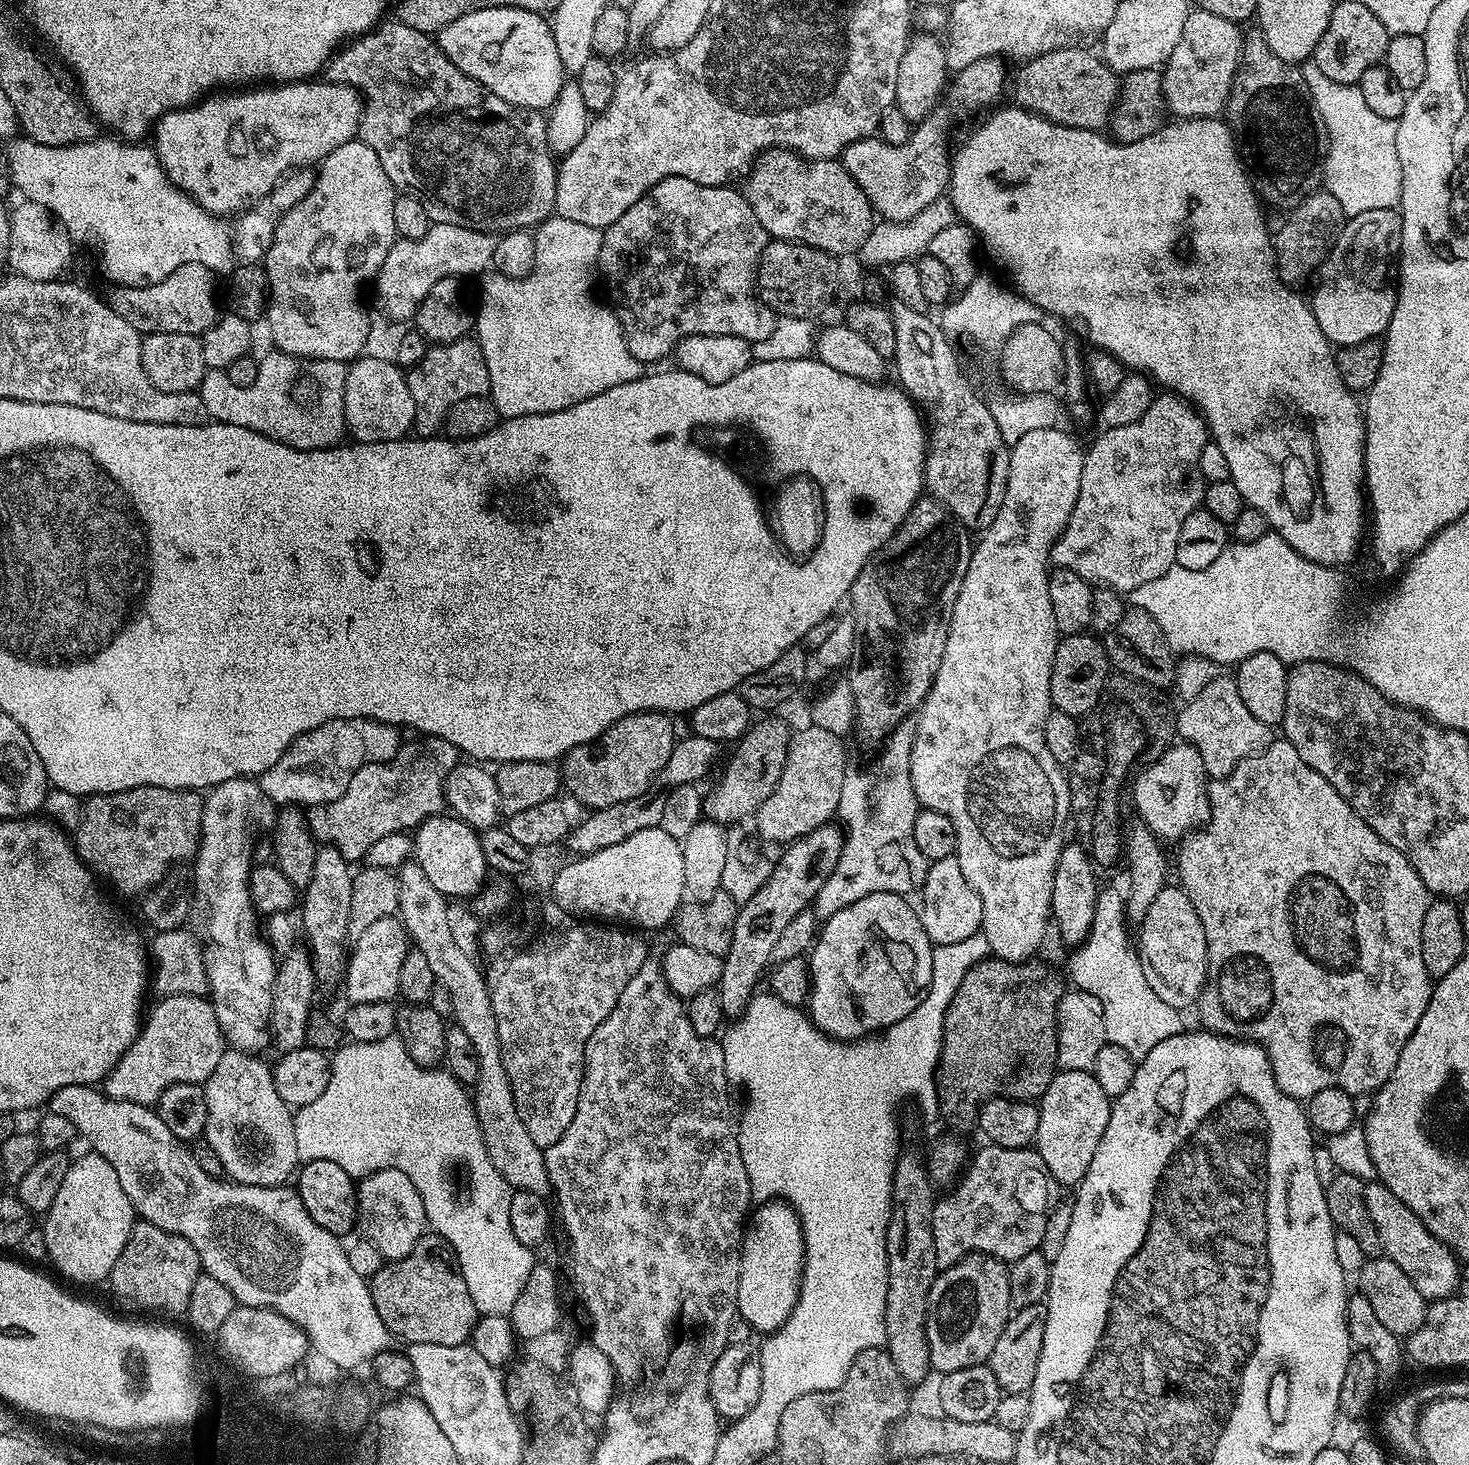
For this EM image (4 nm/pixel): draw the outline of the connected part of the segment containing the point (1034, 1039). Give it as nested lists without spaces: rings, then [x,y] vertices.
[[[989,958],[987,960],[979,960],[973,968],[966,970],[966,978],[962,978],[962,983],[958,985],[958,990],[954,994],[954,998],[950,1002],[950,1006],[944,1015],[944,1033],[942,1034],[942,1048],[940,1050],[940,1062],[936,1066],[936,1093],[940,1099],[939,1115],[944,1116],[944,1120],[956,1132],[968,1132],[977,1127],[976,1115],[980,1113],[980,1106],[987,1100],[992,1100],[995,1096],[1001,1096],[1007,1100],[1017,1102],[1036,1102],[1046,1090],[1046,1086],[1050,1086],[1053,1076],[1056,1075],[1058,1069],[1056,1067],[1056,1051],[1058,1050],[1058,1042],[1056,1041],[1056,1011],[1058,1010],[1058,1002],[1063,998],[1066,991],[1064,985],[1065,977],[1055,972],[1048,964],[1039,964],[1039,959],[1033,958],[1024,960],[1020,964],[1018,962],[1006,962],[1005,960],[997,960]]]

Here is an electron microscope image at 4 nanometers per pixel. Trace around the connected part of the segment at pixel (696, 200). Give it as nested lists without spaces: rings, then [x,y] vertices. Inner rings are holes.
[[[677,176],[666,178],[652,187],[645,196],[638,198],[638,202],[634,202],[634,206],[630,206],[630,210],[626,210],[626,214],[622,214],[622,218],[618,218],[618,222],[603,229],[604,237],[600,247],[598,272],[599,275],[604,275],[604,280],[608,283],[608,292],[612,295],[610,304],[620,320],[626,338],[626,346],[630,350],[630,354],[634,354],[634,358],[639,360],[641,365],[648,366],[655,360],[662,359],[663,356],[671,357],[680,341],[686,339],[687,336],[737,335],[738,338],[751,342],[766,338],[770,334],[770,330],[774,330],[778,316],[760,300],[756,286],[756,268],[759,266],[760,255],[770,241],[770,237],[762,226],[762,222],[758,222],[758,217],[754,215],[754,210],[748,199],[744,197],[743,191],[736,189],[735,192],[734,189],[735,187],[732,186],[722,188],[702,186],[698,182],[690,182],[690,178],[678,178]]]

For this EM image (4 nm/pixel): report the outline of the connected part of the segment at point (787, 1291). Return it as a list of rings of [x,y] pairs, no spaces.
[[[773,1198],[763,1201],[760,1209],[747,1217],[740,1241],[738,1298],[736,1310],[759,1334],[776,1332],[790,1318],[800,1299],[800,1279],[804,1276],[804,1235],[800,1219],[792,1205]]]

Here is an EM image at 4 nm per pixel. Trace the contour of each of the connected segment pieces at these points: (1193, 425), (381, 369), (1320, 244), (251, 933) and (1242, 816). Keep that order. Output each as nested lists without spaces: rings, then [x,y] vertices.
[[[1168,394],[1160,395],[1153,399],[1150,410],[1146,410],[1146,414],[1142,414],[1142,418],[1138,418],[1138,422],[1130,422],[1130,426],[1118,426],[1114,430],[1103,430],[1099,433],[1100,437],[1089,448],[1087,445],[1084,452],[1082,486],[1078,490],[1078,502],[1074,502],[1074,510],[1070,514],[1070,522],[1064,528],[1064,533],[1052,545],[1050,560],[1057,569],[1078,574],[1078,578],[1095,582],[1097,585],[1112,589],[1119,594],[1131,594],[1138,586],[1146,586],[1146,582],[1154,582],[1154,578],[1164,576],[1166,570],[1174,567],[1180,550],[1182,522],[1186,522],[1186,518],[1194,509],[1201,507],[1204,498],[1206,484],[1200,475],[1198,458],[1202,454],[1202,450],[1210,443],[1210,433],[1203,419],[1185,401],[1173,398]]]
[[[365,354],[351,361],[345,378],[344,414],[347,431],[357,444],[405,439],[416,422],[407,375],[395,363]]]
[[[1317,190],[1309,194],[1302,203],[1287,213],[1284,225],[1274,232],[1274,255],[1276,257],[1276,274],[1289,286],[1300,286],[1308,275],[1315,273],[1327,259],[1332,247],[1344,228],[1346,217],[1338,198],[1326,190]]]
[[[239,776],[217,784],[203,797],[199,848],[190,864],[192,865],[190,920],[193,925],[196,923],[195,931],[204,943],[203,966],[207,976],[207,995],[214,1006],[214,1014],[225,1041],[233,1049],[253,1054],[259,1053],[261,1051],[259,1048],[270,1044],[270,1036],[265,1029],[270,1025],[270,998],[274,990],[278,962],[274,957],[273,949],[265,943],[261,933],[256,933],[258,913],[250,898],[248,874],[254,864],[256,839],[267,828],[269,831],[275,825],[277,811],[277,805],[262,792],[255,779]]]
[[[1273,739],[1272,745],[1266,750],[1238,761],[1228,776],[1209,779],[1206,791],[1212,811],[1210,818],[1203,828],[1184,837],[1179,845],[1181,848],[1180,853],[1176,856],[1176,864],[1174,860],[1175,875],[1176,872],[1180,875],[1179,887],[1183,888],[1185,894],[1190,898],[1190,902],[1194,902],[1194,910],[1198,910],[1198,922],[1202,922],[1202,930],[1206,934],[1206,942],[1208,943],[1208,977],[1204,983],[1204,989],[1200,991],[1200,998],[1194,1005],[1195,1011],[1200,1011],[1200,1020],[1204,1023],[1201,1025],[1207,1031],[1217,1032],[1220,1036],[1232,1036],[1235,1040],[1251,1040],[1253,1044],[1262,1045],[1270,1058],[1272,1077],[1276,1080],[1277,1086],[1287,1096],[1293,1096],[1295,1100],[1307,1102],[1314,1094],[1331,1088],[1347,1092],[1353,1098],[1359,1098],[1363,1092],[1375,1093],[1390,1078],[1394,1066],[1398,1066],[1398,1054],[1402,1054],[1402,1046],[1406,1046],[1410,1034],[1414,1034],[1418,1022],[1422,1022],[1422,1014],[1426,1014],[1426,1006],[1432,997],[1434,980],[1426,970],[1426,962],[1422,962],[1422,918],[1426,918],[1426,910],[1430,907],[1428,887],[1422,882],[1422,878],[1418,878],[1414,866],[1410,866],[1408,859],[1398,850],[1394,850],[1394,846],[1390,846],[1390,842],[1378,838],[1378,834],[1374,834],[1374,830],[1370,830],[1370,826],[1366,826],[1366,822],[1362,822],[1362,818],[1358,818],[1358,814],[1342,798],[1342,794],[1338,794],[1338,790],[1334,790],[1334,786],[1330,786],[1330,782],[1326,782],[1326,778],[1322,778],[1322,774],[1318,774],[1310,766],[1306,766],[1306,762],[1302,762],[1302,758],[1298,758],[1298,750],[1294,750],[1294,746],[1290,746],[1290,742],[1286,739]]]

